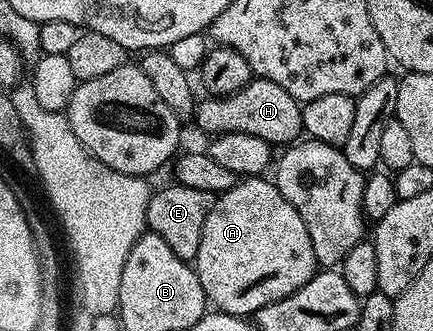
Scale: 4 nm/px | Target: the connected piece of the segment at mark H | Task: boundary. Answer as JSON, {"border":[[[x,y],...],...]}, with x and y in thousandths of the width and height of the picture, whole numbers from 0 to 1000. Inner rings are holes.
{"border":[[[587,239],[568,251],[559,269],[529,293],[490,287],[457,302],[450,317],[450,369],[480,408],[506,402],[559,402],[561,408],[598,408],[617,435],[633,444],[658,444],[684,429],[697,411],[695,323],[686,305],[644,251]]]}

